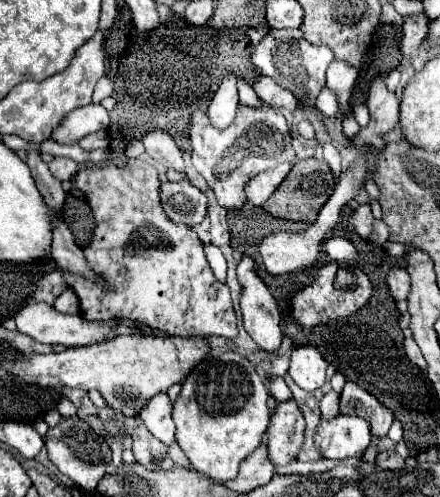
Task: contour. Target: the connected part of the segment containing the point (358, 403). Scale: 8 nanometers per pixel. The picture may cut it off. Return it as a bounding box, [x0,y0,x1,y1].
[339,382,393,436]

